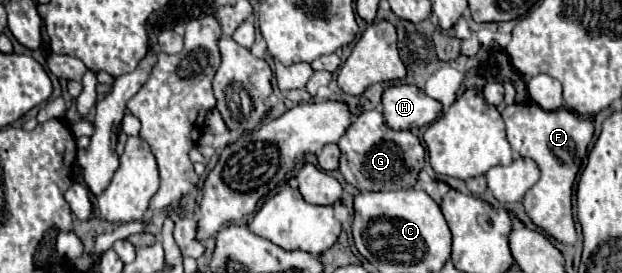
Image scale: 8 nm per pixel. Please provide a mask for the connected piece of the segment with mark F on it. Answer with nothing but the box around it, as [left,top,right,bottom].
[502,102,594,244]

